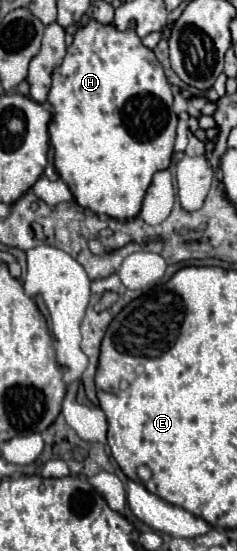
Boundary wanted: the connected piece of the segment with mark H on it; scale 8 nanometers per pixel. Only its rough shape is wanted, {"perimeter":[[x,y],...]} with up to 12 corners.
{"perimeter":[[134,24],[80,26],[52,72],[54,166],[138,216],[170,166],[172,86]]}

